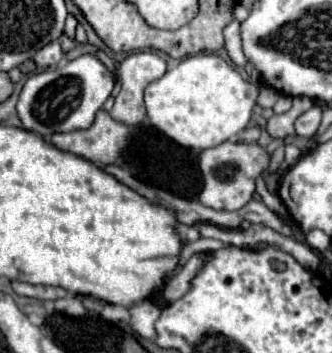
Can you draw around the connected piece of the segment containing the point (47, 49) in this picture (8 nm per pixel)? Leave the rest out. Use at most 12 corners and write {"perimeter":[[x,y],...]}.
{"perimeter":[[51,41],[35,53],[37,67],[53,67],[63,57],[59,41]]}

